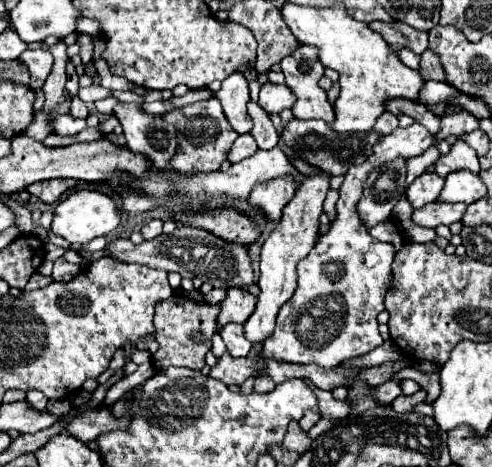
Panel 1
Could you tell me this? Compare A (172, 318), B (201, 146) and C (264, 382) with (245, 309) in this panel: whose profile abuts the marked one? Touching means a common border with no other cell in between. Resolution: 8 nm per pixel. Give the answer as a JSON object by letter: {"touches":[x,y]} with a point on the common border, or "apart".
{"A":{"touches":[218,316]},"B":"apart","C":"apart"}

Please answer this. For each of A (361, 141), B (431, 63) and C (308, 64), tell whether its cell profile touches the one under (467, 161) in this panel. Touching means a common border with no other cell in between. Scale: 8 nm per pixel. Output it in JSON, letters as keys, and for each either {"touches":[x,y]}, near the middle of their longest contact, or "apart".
{"A":"apart","B":"apart","C":"apart"}

